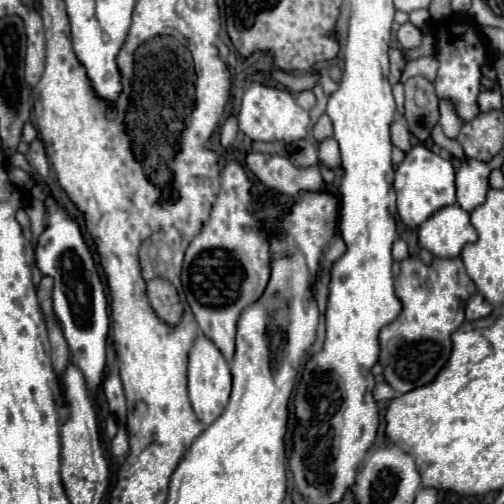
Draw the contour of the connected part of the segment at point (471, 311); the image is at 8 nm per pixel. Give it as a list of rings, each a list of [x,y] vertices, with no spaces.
[[[474,294],[466,304],[466,320],[488,318],[492,314],[492,310],[494,310],[494,306],[482,294]]]

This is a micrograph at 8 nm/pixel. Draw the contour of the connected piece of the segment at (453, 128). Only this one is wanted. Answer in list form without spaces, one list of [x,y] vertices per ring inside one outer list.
[[[440,100],[440,126],[448,138],[456,138],[462,128],[462,120],[458,120],[448,100]]]

